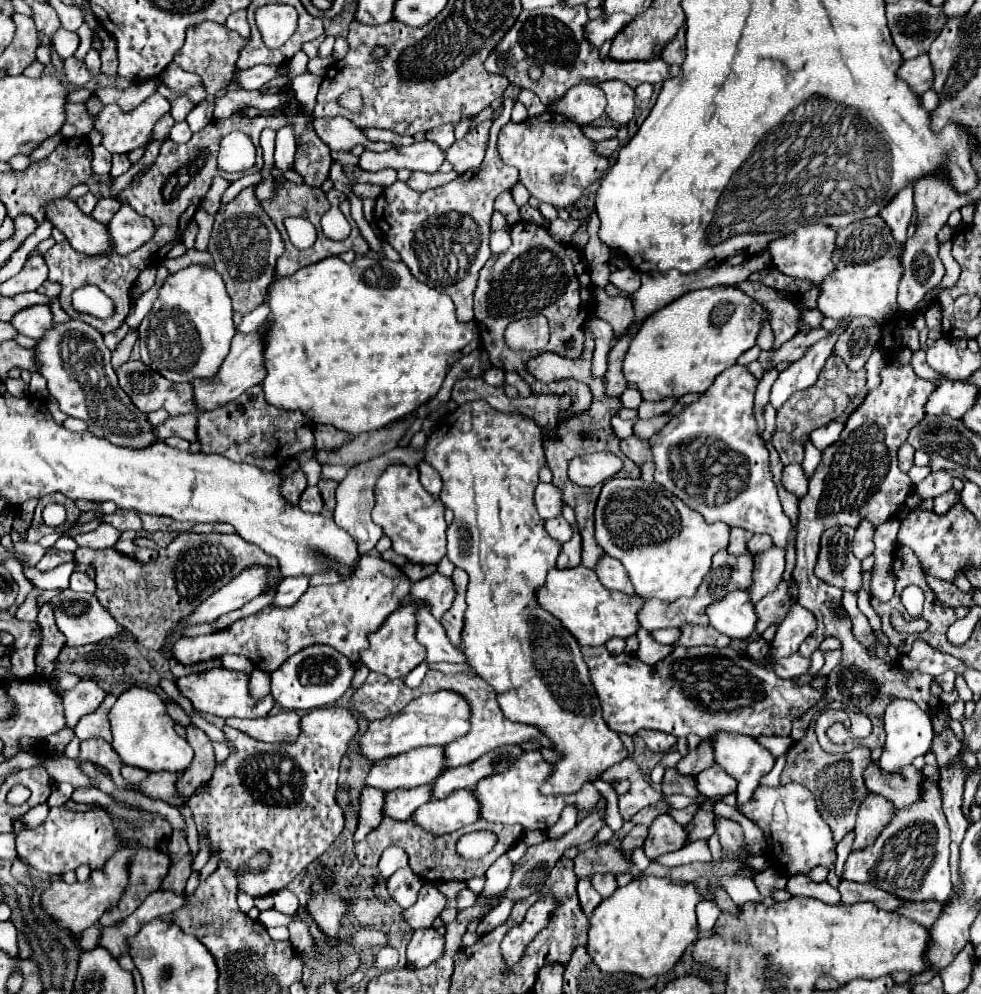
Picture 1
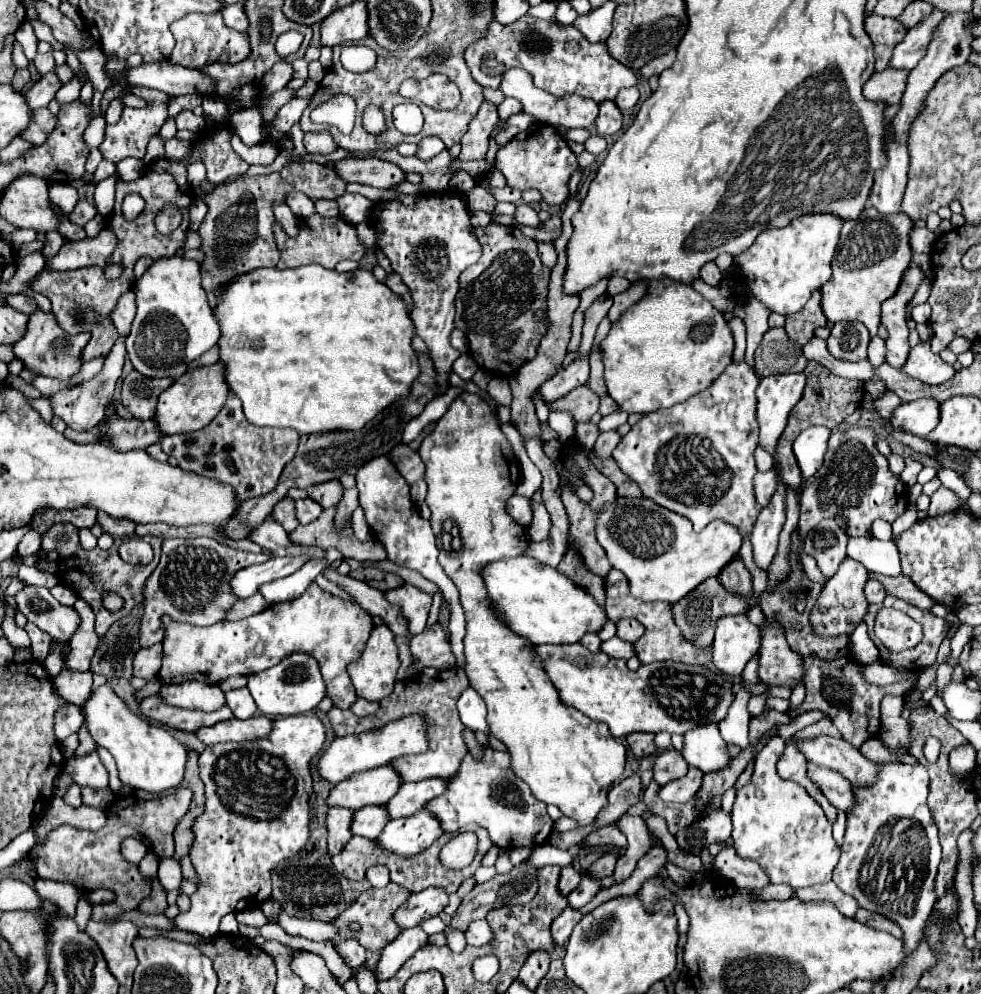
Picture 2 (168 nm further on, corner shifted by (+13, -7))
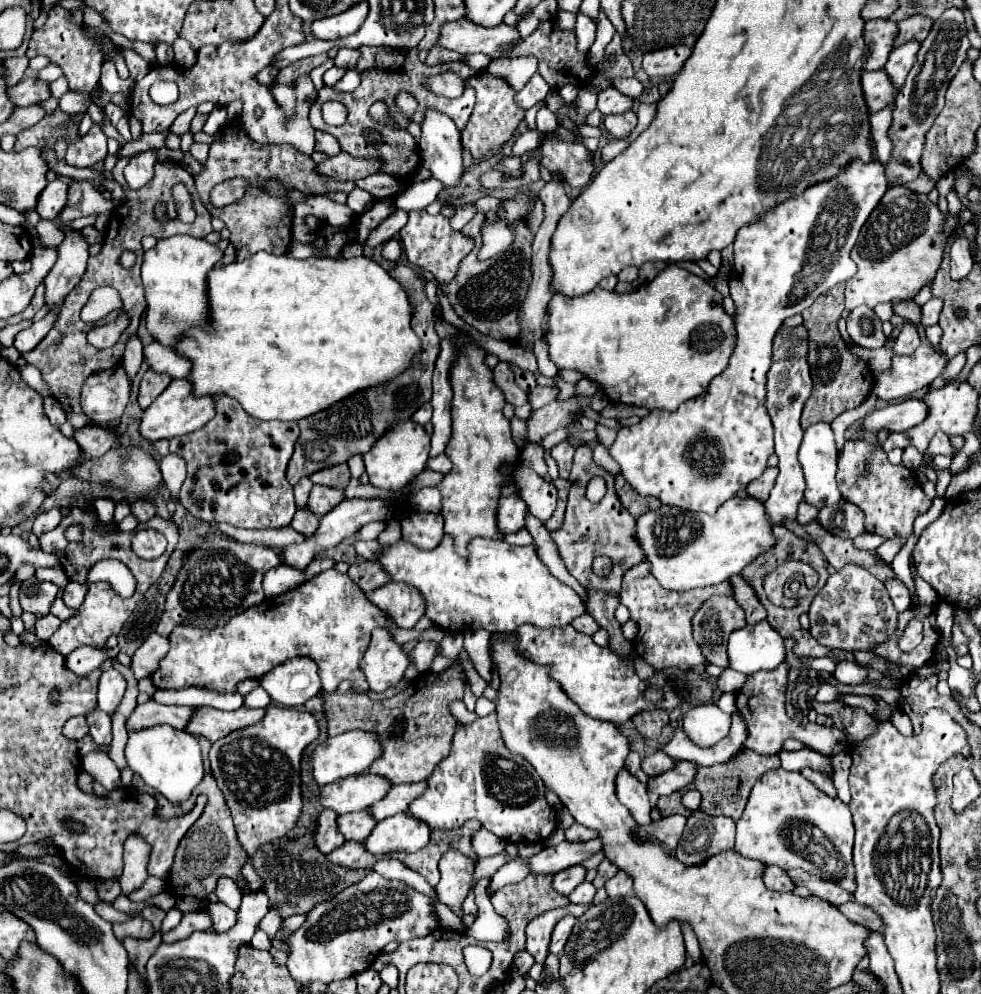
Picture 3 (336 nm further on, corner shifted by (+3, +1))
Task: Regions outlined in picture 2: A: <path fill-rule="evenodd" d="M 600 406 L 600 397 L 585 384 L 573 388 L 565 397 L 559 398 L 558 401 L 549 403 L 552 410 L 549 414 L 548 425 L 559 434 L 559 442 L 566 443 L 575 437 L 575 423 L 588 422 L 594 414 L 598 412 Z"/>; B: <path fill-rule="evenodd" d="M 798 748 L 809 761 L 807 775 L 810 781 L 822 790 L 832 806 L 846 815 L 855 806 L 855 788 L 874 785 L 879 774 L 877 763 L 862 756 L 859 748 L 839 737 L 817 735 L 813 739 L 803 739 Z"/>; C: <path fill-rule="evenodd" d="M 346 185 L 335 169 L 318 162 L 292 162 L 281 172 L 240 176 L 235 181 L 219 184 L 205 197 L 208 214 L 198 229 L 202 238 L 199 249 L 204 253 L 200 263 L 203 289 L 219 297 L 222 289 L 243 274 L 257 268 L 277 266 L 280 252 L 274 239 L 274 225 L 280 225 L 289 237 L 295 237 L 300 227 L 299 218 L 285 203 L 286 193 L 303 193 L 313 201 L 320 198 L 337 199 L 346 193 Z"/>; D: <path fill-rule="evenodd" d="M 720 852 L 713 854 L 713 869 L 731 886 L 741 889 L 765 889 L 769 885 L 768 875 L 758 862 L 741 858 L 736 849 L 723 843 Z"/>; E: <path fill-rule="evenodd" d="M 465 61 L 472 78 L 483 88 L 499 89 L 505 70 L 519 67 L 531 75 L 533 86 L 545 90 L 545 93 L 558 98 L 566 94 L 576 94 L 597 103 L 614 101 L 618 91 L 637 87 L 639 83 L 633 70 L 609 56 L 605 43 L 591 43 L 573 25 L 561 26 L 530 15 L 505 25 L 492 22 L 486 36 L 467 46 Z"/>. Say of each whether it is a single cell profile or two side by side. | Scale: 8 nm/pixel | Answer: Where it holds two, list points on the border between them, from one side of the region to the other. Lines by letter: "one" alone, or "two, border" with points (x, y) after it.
A: two, border (552, 411), (566, 410), (571, 415), (574, 423)
B: two, border (809, 763), (813, 762), (820, 766), (834, 769), (841, 773), (854, 788)
C: two, border (284, 203), (277, 202), (272, 207), (276, 223)
D: one
E: one

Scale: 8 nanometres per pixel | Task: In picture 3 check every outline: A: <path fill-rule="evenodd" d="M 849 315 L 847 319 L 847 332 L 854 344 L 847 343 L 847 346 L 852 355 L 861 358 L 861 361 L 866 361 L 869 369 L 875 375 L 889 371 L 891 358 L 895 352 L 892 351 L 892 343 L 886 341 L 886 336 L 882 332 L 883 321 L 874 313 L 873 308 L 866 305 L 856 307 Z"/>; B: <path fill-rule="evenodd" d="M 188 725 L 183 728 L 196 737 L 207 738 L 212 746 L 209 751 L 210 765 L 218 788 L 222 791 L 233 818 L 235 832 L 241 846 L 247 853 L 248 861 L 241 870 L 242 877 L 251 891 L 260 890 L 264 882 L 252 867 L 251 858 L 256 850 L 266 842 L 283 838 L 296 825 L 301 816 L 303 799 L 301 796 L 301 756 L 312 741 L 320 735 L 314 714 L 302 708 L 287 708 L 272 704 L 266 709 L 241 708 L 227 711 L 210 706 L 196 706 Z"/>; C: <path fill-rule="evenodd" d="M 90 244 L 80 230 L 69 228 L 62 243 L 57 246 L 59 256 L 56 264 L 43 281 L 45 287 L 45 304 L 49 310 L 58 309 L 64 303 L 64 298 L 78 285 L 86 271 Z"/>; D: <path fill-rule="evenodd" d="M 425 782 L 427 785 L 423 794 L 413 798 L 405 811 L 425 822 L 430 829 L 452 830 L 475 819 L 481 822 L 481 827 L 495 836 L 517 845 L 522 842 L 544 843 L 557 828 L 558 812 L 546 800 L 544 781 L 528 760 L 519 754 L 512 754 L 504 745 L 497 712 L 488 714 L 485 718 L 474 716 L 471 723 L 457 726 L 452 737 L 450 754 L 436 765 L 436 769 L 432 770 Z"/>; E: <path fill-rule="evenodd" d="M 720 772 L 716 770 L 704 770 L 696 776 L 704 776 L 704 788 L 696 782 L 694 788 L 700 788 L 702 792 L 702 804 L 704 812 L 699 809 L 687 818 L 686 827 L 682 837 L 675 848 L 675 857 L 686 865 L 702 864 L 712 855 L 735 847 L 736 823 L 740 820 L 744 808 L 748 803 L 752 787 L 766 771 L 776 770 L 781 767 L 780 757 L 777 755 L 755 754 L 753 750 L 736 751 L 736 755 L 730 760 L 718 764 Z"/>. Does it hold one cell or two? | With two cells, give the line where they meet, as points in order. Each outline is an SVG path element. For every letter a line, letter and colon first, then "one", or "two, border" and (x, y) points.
A: two, border (887, 343), (879, 348), (865, 348), (854, 344)
B: two, border (265, 709), (263, 715), (254, 724), (234, 729), (212, 743)
C: one
D: one
E: two, border (704, 813), (722, 814), (729, 817), (735, 823)

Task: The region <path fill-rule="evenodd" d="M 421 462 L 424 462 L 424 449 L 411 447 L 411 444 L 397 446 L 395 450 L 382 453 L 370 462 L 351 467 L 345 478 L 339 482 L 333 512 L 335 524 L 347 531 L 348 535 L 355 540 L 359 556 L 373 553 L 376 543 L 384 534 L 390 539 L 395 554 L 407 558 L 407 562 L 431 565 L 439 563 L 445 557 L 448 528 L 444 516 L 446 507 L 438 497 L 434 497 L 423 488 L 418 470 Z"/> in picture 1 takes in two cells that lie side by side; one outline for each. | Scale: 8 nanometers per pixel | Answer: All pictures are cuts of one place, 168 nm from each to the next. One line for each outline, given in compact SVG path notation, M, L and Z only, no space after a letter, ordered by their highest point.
M411 444L397 446L395 450L382 453L378 458L371 459L370 462L359 463L358 466L351 467L345 478L339 482L336 490L336 506L333 512L335 524L347 531L348 535L355 540L359 556L373 553L376 543L383 536L381 527L372 519L375 482L388 466L400 464L418 468L421 462L424 462L424 449L411 447Z
M394 464L385 468L374 487L372 519L390 539L395 554L416 564L437 564L446 555L446 529L442 501L423 488L416 467Z

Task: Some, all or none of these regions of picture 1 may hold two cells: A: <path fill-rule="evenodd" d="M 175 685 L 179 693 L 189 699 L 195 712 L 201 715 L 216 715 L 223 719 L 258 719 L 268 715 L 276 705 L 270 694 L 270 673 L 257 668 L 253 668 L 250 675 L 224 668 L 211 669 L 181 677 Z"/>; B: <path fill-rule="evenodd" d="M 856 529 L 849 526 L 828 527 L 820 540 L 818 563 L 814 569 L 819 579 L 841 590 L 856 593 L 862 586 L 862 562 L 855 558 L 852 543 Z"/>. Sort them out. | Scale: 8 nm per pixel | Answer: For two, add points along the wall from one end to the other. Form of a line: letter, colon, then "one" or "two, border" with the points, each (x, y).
A: two, border (250, 675), (247, 683), (249, 693), (257, 699), (269, 694)
B: one

